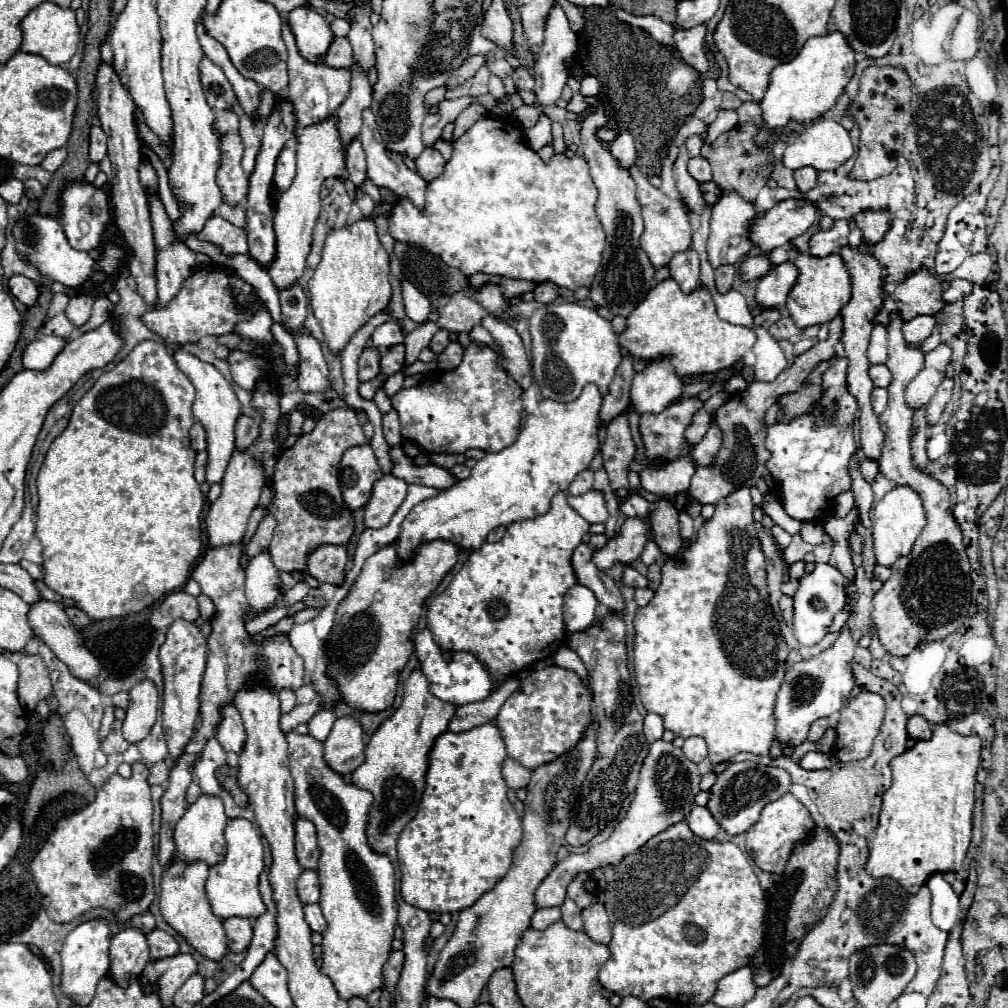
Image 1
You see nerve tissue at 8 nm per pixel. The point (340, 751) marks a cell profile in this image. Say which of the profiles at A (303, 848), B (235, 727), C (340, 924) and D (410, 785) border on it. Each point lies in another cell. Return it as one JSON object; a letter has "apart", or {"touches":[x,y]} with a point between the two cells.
{"A":"apart","B":"apart","C":{"touches":[327,763]},"D":{"touches":[364,754]}}

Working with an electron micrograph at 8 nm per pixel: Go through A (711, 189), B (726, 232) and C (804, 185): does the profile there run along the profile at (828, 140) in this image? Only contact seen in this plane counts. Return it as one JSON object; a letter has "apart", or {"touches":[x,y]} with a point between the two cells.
{"A":"apart","B":"apart","C":{"touches":[807,165]}}

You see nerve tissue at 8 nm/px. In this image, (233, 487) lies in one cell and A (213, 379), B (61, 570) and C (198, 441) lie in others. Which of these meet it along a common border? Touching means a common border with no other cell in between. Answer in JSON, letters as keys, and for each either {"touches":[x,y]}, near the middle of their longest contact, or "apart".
{"A":{"touches":[226,465]},"B":{"touches":[202,521]},"C":"apart"}

